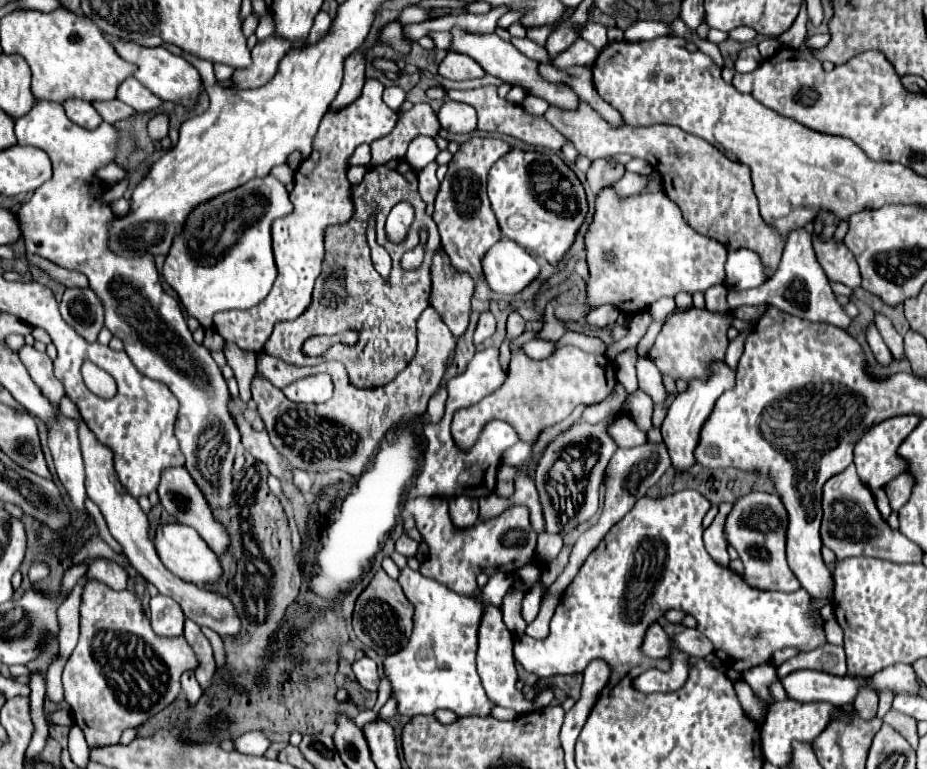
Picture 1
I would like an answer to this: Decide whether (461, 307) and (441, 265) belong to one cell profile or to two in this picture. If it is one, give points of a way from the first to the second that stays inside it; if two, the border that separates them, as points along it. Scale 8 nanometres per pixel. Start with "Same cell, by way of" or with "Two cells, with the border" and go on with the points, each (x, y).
Same cell, by way of (440, 288)

